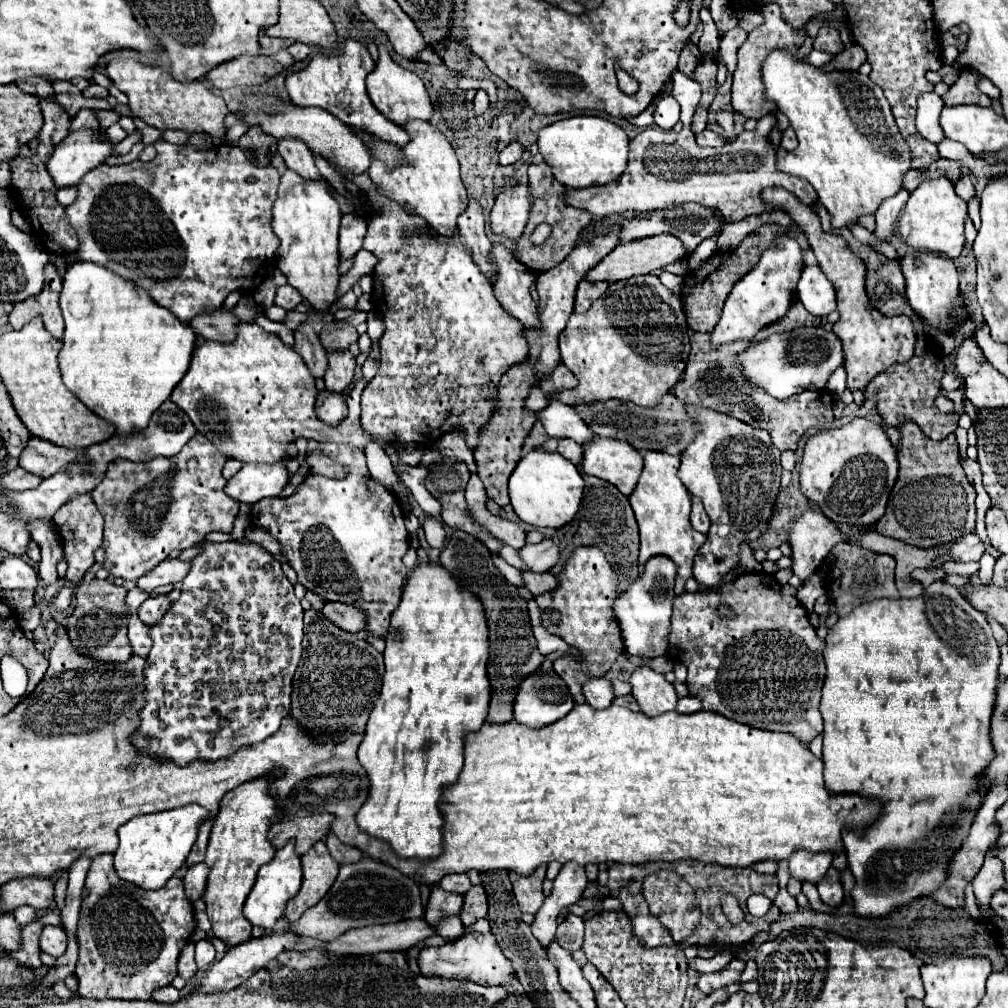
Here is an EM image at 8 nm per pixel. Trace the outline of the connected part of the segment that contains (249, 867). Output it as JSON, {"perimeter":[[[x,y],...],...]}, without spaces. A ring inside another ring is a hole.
{"perimeter":[[[274,768],[274,772],[248,780],[242,786],[230,790],[222,798],[216,822],[212,826],[208,852],[204,860],[210,866],[208,888],[204,894],[206,914],[212,922],[214,936],[218,936],[222,942],[230,946],[246,942],[252,936],[252,924],[244,918],[242,906],[254,886],[258,868],[270,862],[276,854],[276,848],[268,840],[268,830],[274,824],[274,820],[280,818],[280,810],[276,806],[276,800],[270,796],[270,784],[280,774],[282,772]]]}

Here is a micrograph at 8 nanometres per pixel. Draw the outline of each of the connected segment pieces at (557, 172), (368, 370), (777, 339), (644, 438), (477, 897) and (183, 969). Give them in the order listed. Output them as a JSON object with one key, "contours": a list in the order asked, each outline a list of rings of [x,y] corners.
{"contours":[[[[572,116],[538,130],[538,148],[552,174],[568,188],[588,188],[616,180],[628,162],[626,132],[600,116]]],[[[376,347],[371,353],[367,360],[364,362],[362,366],[362,374],[363,378],[369,383],[379,368],[379,360],[380,360],[380,351],[379,347]]],[[[800,326],[788,332],[776,332],[748,346],[736,356],[736,362],[750,384],[756,384],[778,400],[786,400],[804,390],[822,390],[828,376],[844,362],[844,356],[842,344],[834,332],[826,332],[822,326]]],[[[674,394],[662,396],[660,404],[652,408],[642,408],[632,402],[624,400],[596,400],[596,402],[578,402],[574,404],[574,410],[582,416],[586,426],[596,436],[608,436],[618,438],[622,442],[628,442],[636,450],[664,450],[670,454],[680,454],[682,448],[694,438],[694,424],[686,420],[686,412],[678,398]]],[[[472,886],[472,888],[464,894],[464,906],[462,906],[462,912],[460,912],[460,920],[462,920],[462,924],[468,928],[468,926],[472,926],[476,920],[486,918],[486,910],[488,910],[488,904],[486,904],[484,888],[482,888],[482,886]]],[[[188,942],[186,946],[180,952],[180,962],[178,962],[178,974],[184,978],[184,980],[190,980],[194,974],[196,974],[196,962],[195,962],[195,943]]]]}

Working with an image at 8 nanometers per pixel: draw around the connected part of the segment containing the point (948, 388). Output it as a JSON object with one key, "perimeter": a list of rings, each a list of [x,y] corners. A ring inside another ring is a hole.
{"perimeter":[[[946,372],[942,378],[942,390],[944,392],[952,392],[958,390],[962,386],[962,380],[958,380],[958,376],[954,372]]]}

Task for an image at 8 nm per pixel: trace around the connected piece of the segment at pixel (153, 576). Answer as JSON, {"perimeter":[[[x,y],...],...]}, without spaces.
{"perimeter":[[[164,560],[156,568],[146,572],[144,576],[140,576],[136,580],[136,588],[144,590],[144,592],[152,592],[154,588],[164,586],[164,584],[176,584],[182,580],[182,576],[186,576],[186,568],[188,568],[188,562]]]}

